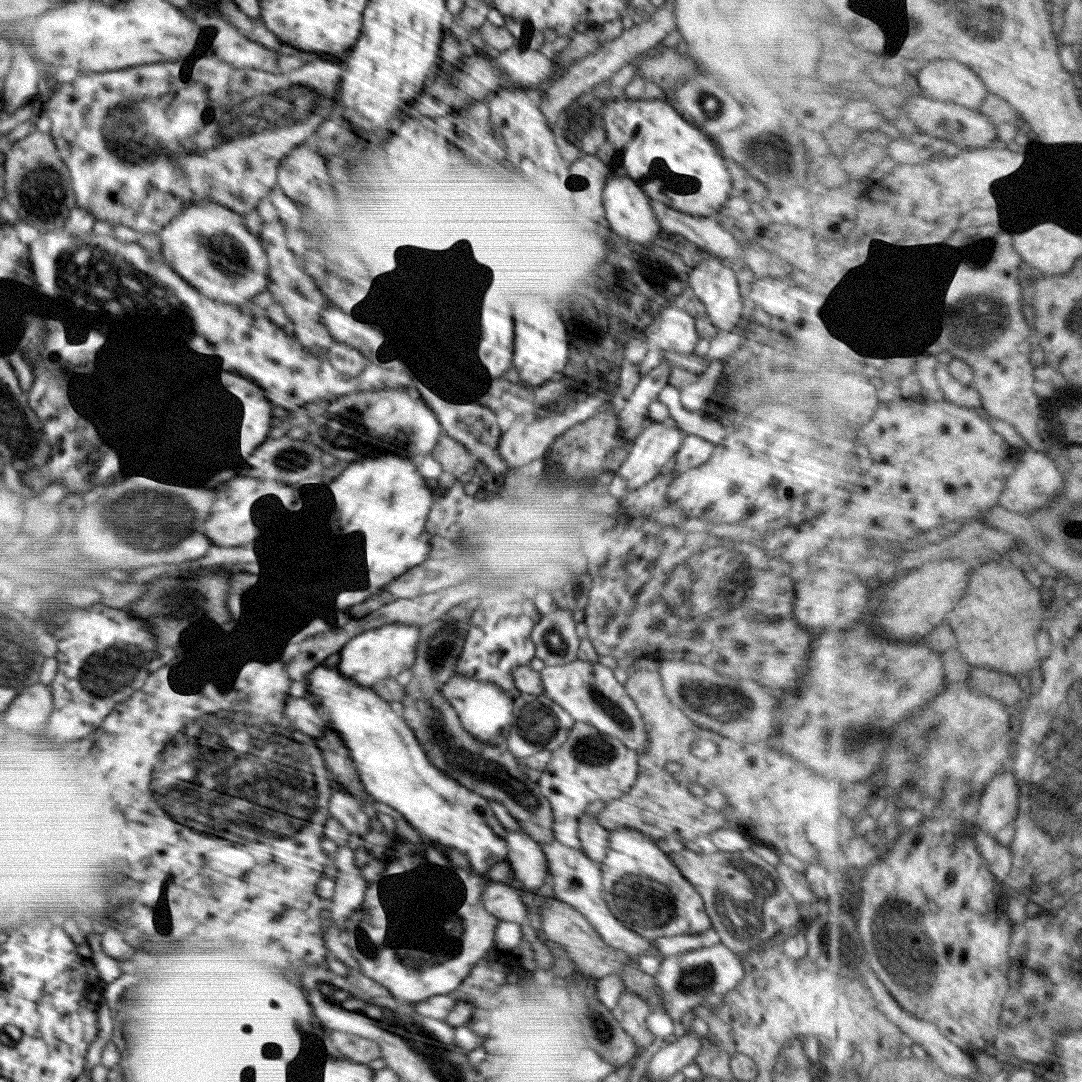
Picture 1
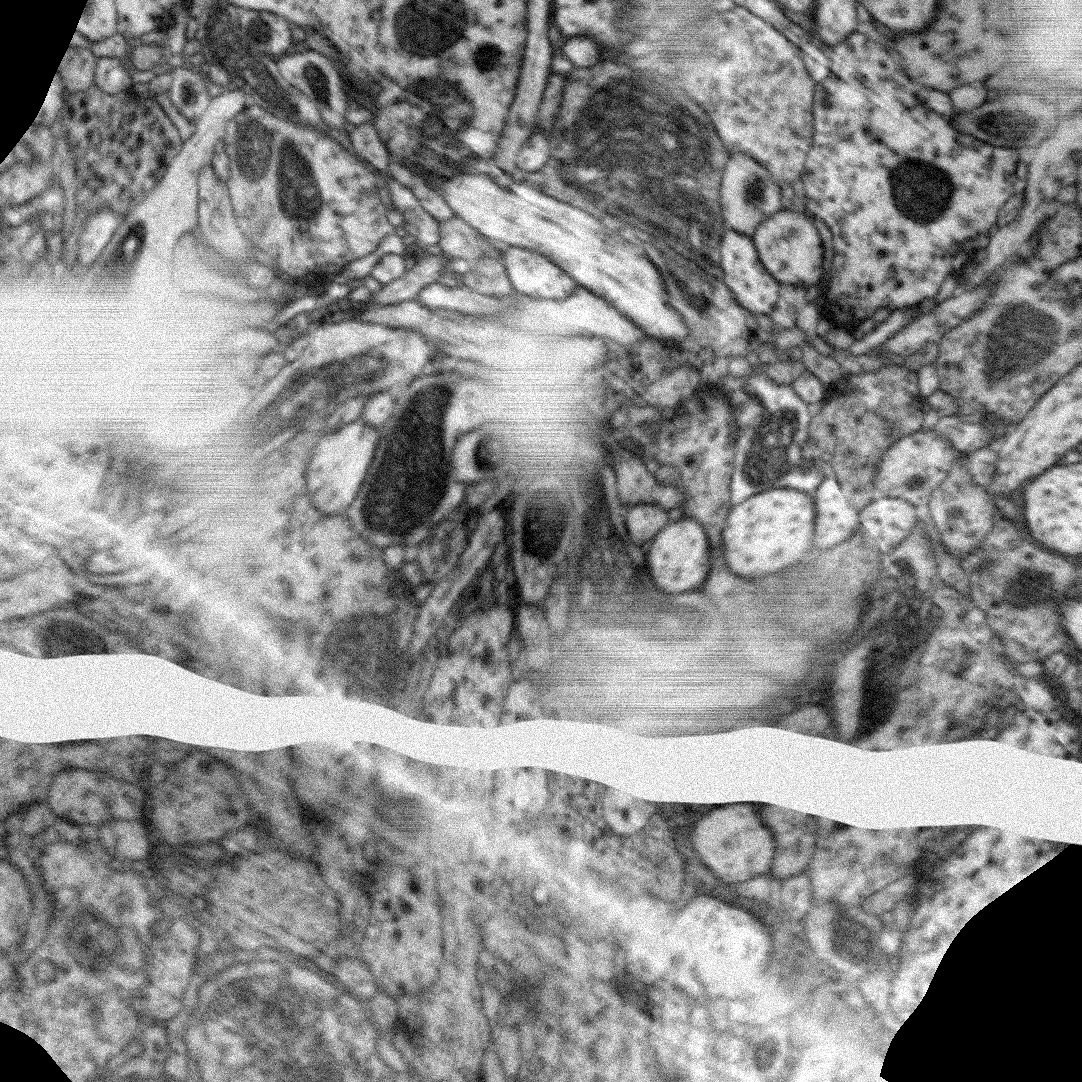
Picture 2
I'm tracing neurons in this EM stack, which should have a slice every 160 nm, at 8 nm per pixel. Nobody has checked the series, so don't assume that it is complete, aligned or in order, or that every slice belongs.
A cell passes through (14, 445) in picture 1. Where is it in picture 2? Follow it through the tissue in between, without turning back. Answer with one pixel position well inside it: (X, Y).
(1021, 121)

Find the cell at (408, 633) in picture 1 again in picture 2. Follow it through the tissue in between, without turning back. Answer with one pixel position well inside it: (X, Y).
(534, 275)

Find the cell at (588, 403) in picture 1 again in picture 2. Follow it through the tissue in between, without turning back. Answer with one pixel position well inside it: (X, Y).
(646, 524)

